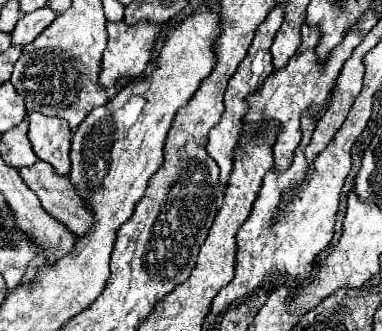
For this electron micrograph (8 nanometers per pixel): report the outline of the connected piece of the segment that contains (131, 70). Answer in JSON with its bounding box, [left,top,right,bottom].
[99,22,161,90]

